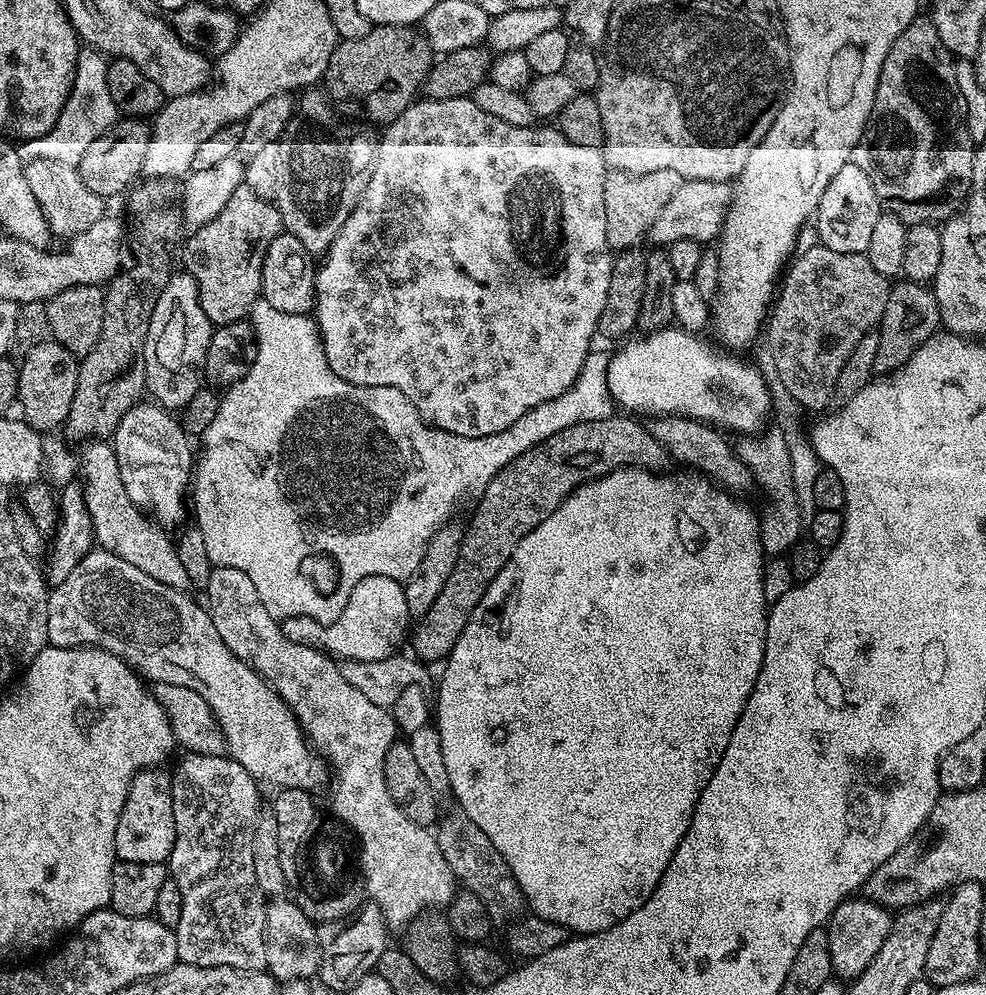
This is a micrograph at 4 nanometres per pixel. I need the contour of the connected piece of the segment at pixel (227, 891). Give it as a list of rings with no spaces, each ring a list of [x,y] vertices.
[[[189,752],[181,755],[180,765],[177,766],[176,772],[171,773],[172,777],[172,801],[174,802],[174,850],[170,858],[166,861],[170,878],[178,882],[178,890],[182,890],[182,918],[175,928],[176,945],[178,946],[178,960],[182,964],[193,964],[200,967],[236,967],[240,971],[258,971],[267,969],[266,962],[266,897],[261,892],[258,882],[254,878],[254,854],[252,853],[251,844],[254,843],[254,822],[256,816],[260,813],[262,801],[260,801],[260,792],[258,781],[247,773],[238,762],[223,756],[210,756],[208,754],[198,754]]]

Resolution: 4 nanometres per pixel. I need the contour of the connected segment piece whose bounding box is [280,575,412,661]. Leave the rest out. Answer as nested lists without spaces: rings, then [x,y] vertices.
[[[370,575],[352,587],[346,606],[334,623],[323,625],[309,616],[292,614],[280,625],[288,640],[318,648],[337,659],[382,661],[401,649],[399,646],[403,640],[405,643],[411,620],[403,583],[384,575]]]

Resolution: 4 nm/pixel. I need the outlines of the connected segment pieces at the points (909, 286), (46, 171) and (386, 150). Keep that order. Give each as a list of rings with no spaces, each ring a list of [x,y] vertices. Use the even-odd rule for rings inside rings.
[[[903,282],[888,293],[886,310],[882,314],[878,331],[878,358],[874,358],[874,373],[897,372],[914,353],[921,348],[941,327],[940,304],[931,287],[923,284]]]
[[[38,158],[25,163],[24,173],[30,191],[33,192],[38,206],[46,218],[49,233],[55,237],[58,235],[64,236],[63,238],[71,238],[82,230],[90,230],[90,226],[94,226],[94,222],[98,222],[105,216],[105,197],[94,194],[86,187],[86,182],[82,182],[77,165],[53,162],[50,158]]]
[[[420,98],[383,129],[384,137],[379,137],[376,145],[374,174],[370,174],[358,206],[316,268],[314,321],[334,375],[358,386],[394,386],[414,402],[432,427],[462,438],[498,434],[514,426],[534,406],[542,406],[574,386],[588,353],[593,351],[592,336],[597,335],[606,290],[610,290],[614,250],[606,238],[606,202],[602,198],[606,165],[600,148],[574,146],[555,127],[540,127],[510,126],[486,114],[471,98]]]

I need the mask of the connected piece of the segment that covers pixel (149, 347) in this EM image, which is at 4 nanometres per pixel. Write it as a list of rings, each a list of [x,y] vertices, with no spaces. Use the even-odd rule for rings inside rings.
[[[183,270],[177,272],[157,293],[143,344],[145,391],[155,403],[169,410],[182,410],[202,387],[206,350],[214,331],[214,325],[200,305],[194,278]]]

